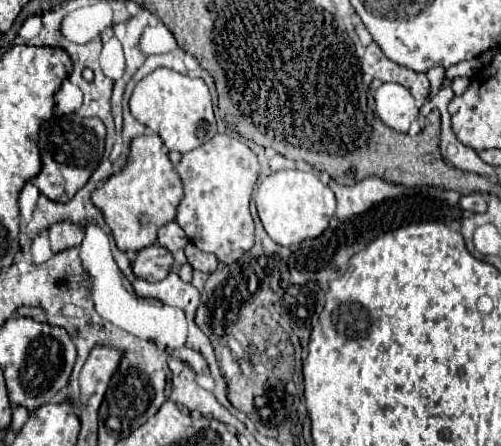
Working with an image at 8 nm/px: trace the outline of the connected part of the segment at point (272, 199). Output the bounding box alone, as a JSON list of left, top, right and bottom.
[253,170,335,246]

